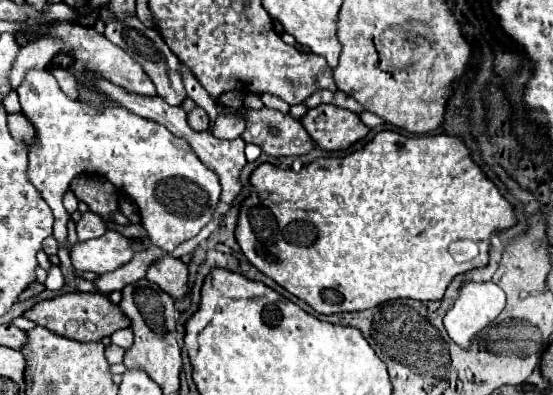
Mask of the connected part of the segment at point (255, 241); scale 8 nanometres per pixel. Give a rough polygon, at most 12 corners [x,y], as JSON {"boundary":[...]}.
{"boundary":[[444,134],[260,164],[244,256],[320,314],[442,300],[514,206]]}

